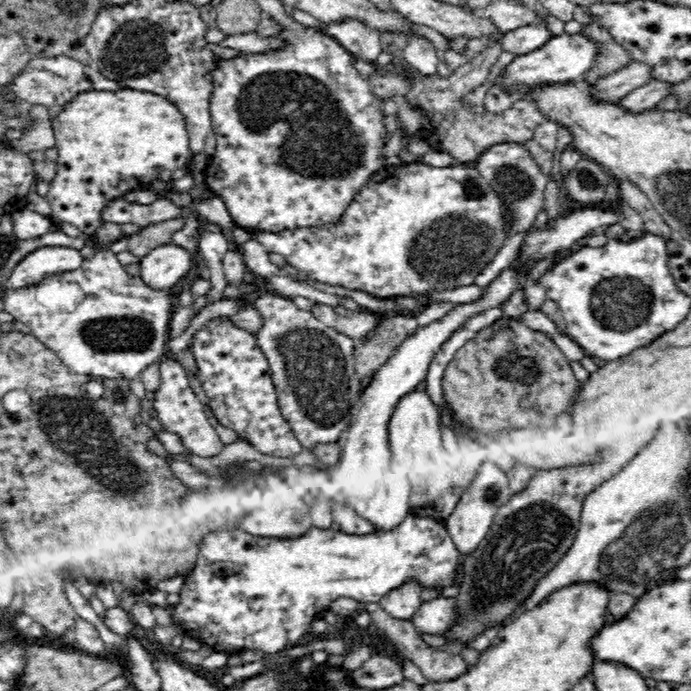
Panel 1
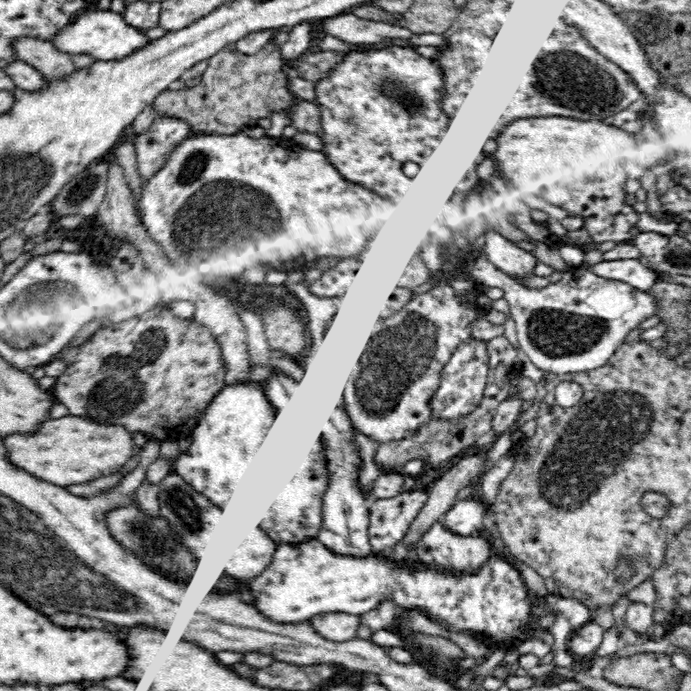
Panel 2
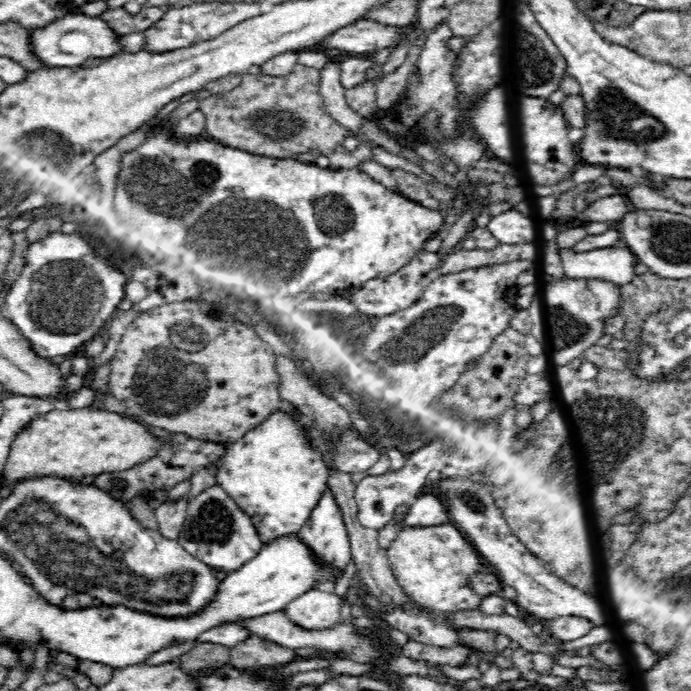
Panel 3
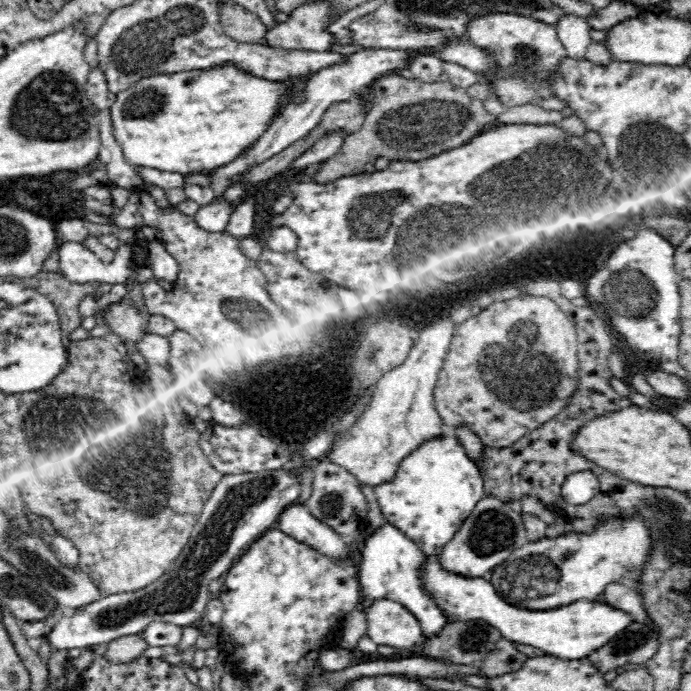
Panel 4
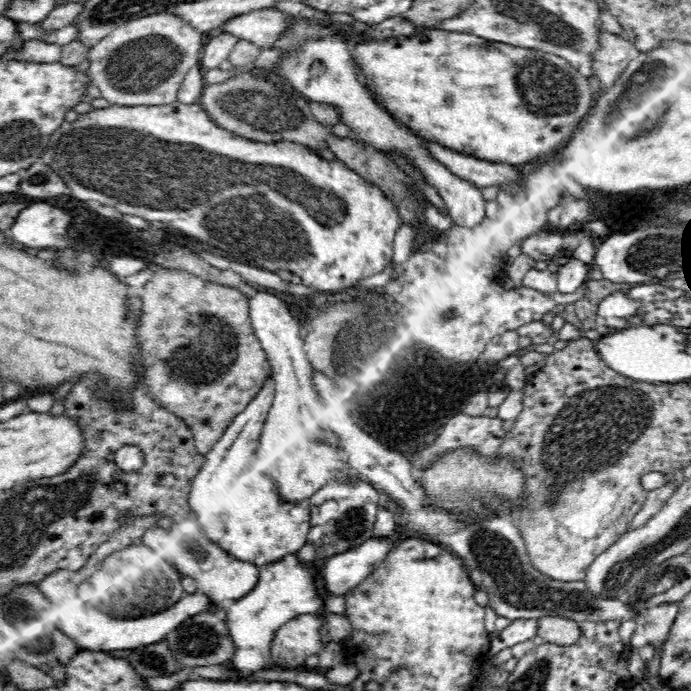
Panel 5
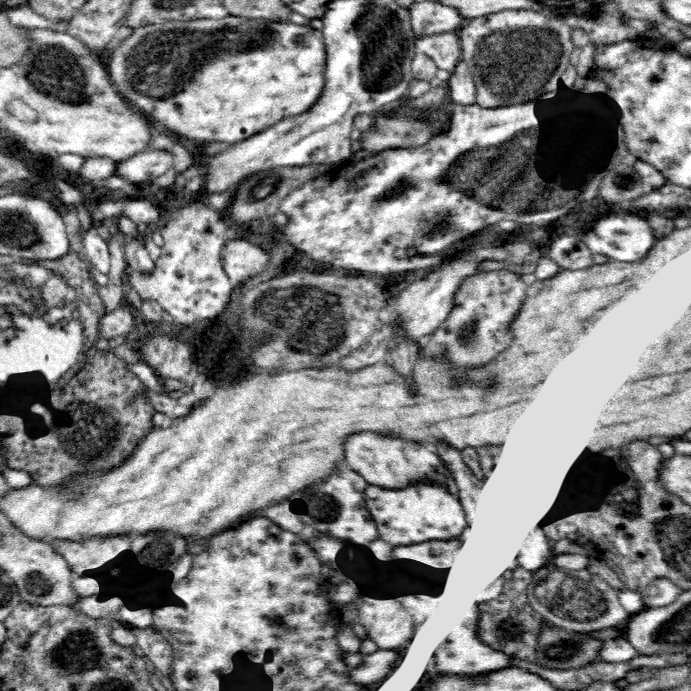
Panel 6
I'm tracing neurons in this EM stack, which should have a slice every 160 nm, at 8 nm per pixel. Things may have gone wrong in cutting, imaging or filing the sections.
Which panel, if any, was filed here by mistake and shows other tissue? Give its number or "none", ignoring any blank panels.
none

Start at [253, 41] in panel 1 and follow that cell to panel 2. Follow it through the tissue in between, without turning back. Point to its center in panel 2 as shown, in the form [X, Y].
[347, 29]

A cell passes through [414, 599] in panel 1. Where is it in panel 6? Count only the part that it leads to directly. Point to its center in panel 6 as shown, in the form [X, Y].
[389, 623]

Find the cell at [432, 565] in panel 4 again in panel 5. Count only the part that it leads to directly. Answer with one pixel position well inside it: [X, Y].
[90, 630]

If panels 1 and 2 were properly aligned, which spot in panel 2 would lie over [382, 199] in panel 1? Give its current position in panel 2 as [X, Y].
[291, 171]

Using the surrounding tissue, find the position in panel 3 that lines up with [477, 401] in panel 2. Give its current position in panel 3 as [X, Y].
[482, 395]

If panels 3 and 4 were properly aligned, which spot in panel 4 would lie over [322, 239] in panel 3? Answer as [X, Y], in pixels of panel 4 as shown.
[378, 242]

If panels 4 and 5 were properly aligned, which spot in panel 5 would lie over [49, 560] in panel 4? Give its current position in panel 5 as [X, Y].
[651, 540]

